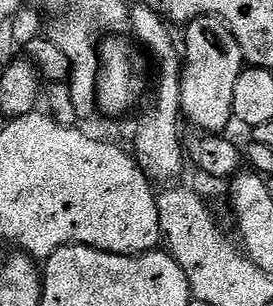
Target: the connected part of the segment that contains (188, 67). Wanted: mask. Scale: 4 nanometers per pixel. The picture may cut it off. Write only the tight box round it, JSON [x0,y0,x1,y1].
[180,16,244,132]

